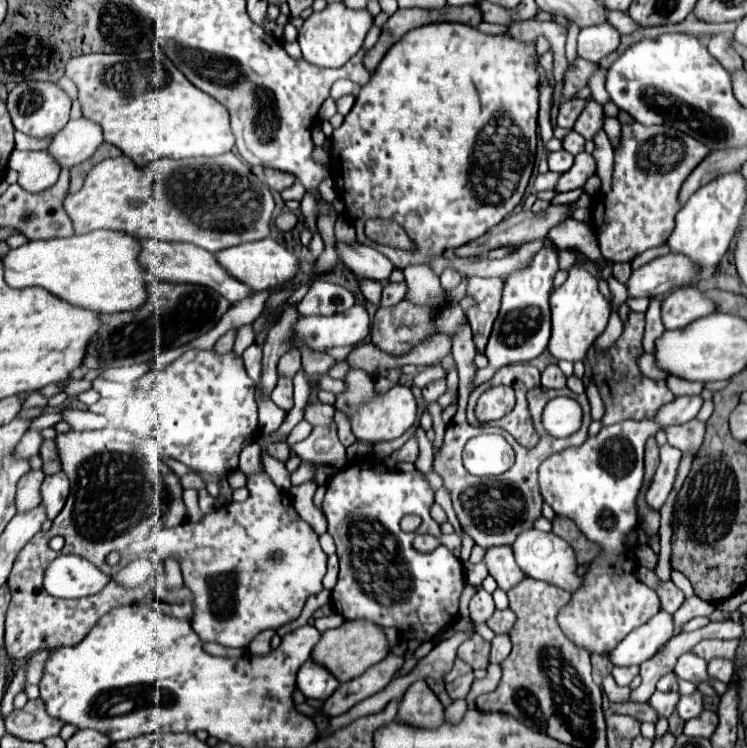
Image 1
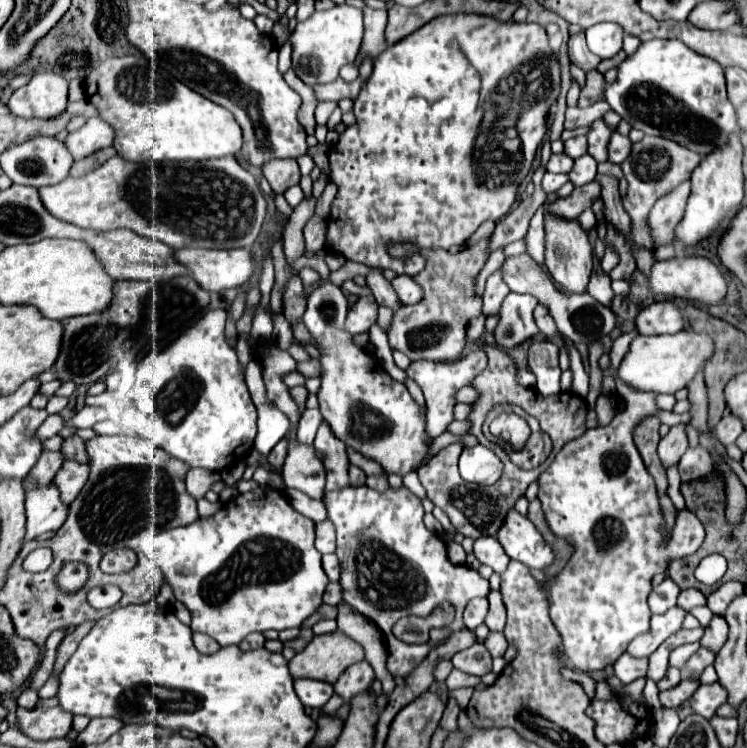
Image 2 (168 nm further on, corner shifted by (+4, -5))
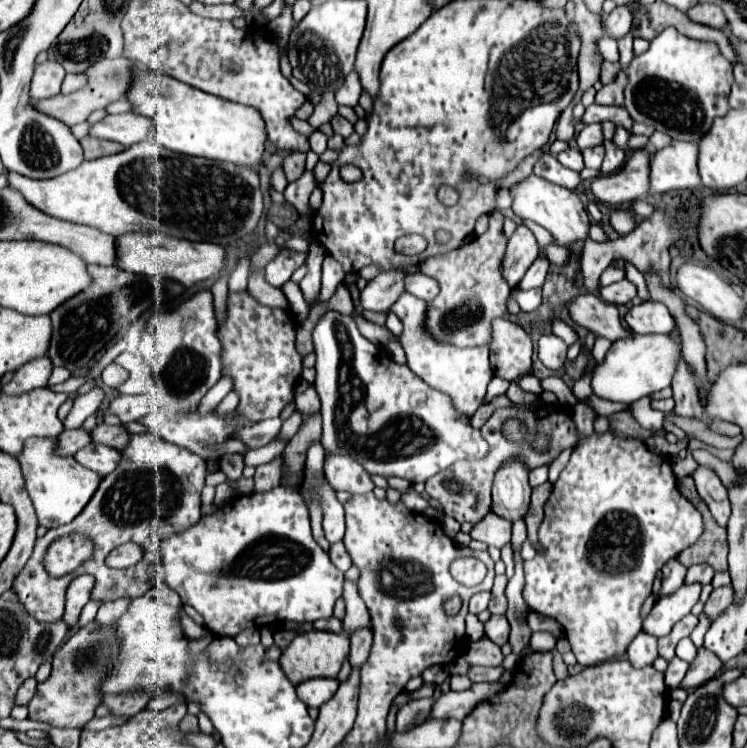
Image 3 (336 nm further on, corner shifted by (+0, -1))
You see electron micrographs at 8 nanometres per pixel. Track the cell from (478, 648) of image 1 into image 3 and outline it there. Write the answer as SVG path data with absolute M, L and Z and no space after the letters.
M484 636L468 646L464 658L472 666L500 666L504 660L504 654L498 644L494 644L490 638Z

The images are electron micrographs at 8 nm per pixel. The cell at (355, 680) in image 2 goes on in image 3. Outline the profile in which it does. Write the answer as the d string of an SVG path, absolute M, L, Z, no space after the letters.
M356 628L350 634L350 664L362 666L372 648L372 630L370 628Z

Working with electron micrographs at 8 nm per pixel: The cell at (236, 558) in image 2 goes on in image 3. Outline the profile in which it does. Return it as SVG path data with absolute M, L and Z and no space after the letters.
M278 486L274 490L270 490L270 510L248 510L248 506L244 508L244 502L242 502L242 508L238 510L238 504L236 504L236 510L216 510L214 514L210 516L204 516L200 518L198 524L194 524L194 528L188 528L186 532L178 534L178 536L170 536L166 538L162 544L160 544L160 554L164 558L164 572L162 572L162 578L164 582L180 596L182 604L188 604L192 606L194 610L198 610L202 616L204 616L204 626L214 632L216 636L236 636L242 628L260 628L260 626L266 626L266 624L276 624L280 620L294 620L294 622L314 622L318 618L330 618L332 616L332 610L334 610L334 602L342 596L342 582L344 582L344 572L340 572L330 556L316 544L316 540L312 538L312 530L310 530L310 514L308 514L308 508L302 500L302 496L298 492L292 492L292 490L286 490L284 486Z

